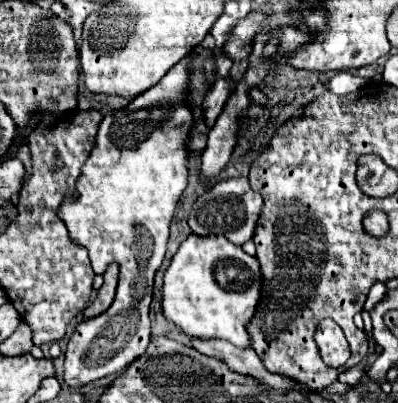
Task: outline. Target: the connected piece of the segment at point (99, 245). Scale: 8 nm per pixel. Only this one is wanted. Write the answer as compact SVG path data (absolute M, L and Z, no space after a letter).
M192 56L180 60L156 86L140 94L130 106L120 112L106 114L98 134L94 138L94 148L88 160L82 166L82 174L76 180L76 186L66 192L60 208L58 218L66 224L70 240L88 250L92 268L96 274L102 274L110 262L120 264L120 296L122 302L132 302L130 306L118 306L118 332L102 332L102 354L66 354L64 362L64 380L68 386L84 386L98 378L104 378L114 372L122 372L132 360L142 356L150 342L150 318L148 308L152 302L152 284L154 274L160 268L166 242L168 242L168 226L176 208L178 198L186 188L188 178L188 150L186 140L192 128L192 112L182 102L186 86L188 86L188 62Z

